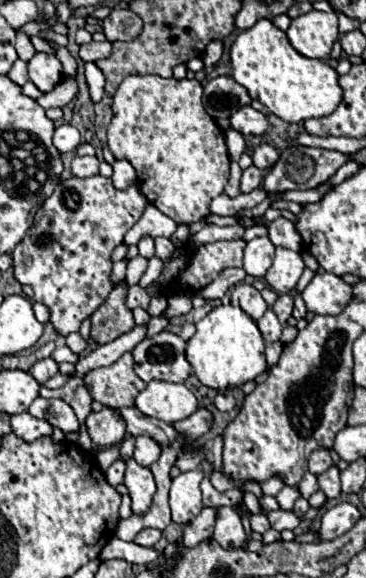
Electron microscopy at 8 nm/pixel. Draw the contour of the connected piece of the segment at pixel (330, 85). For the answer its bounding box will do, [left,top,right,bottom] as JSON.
[230,18,342,122]

